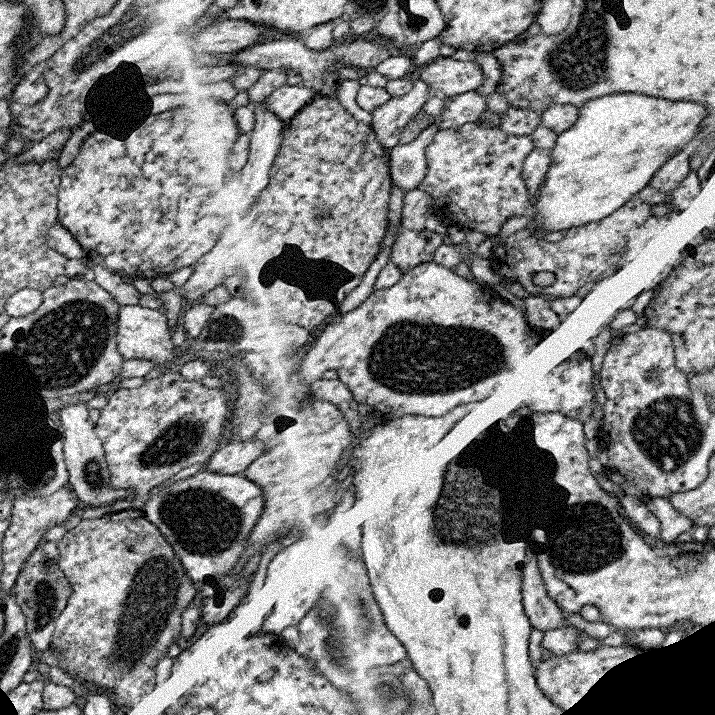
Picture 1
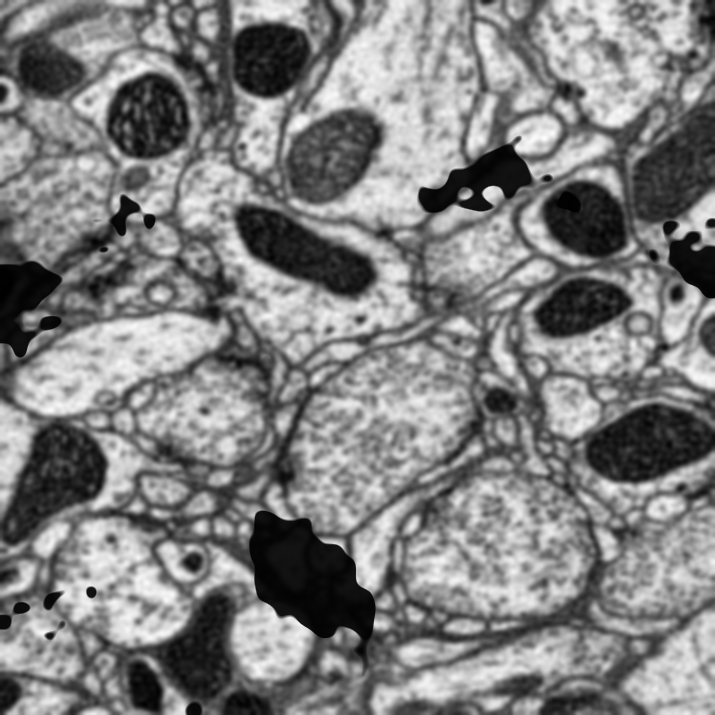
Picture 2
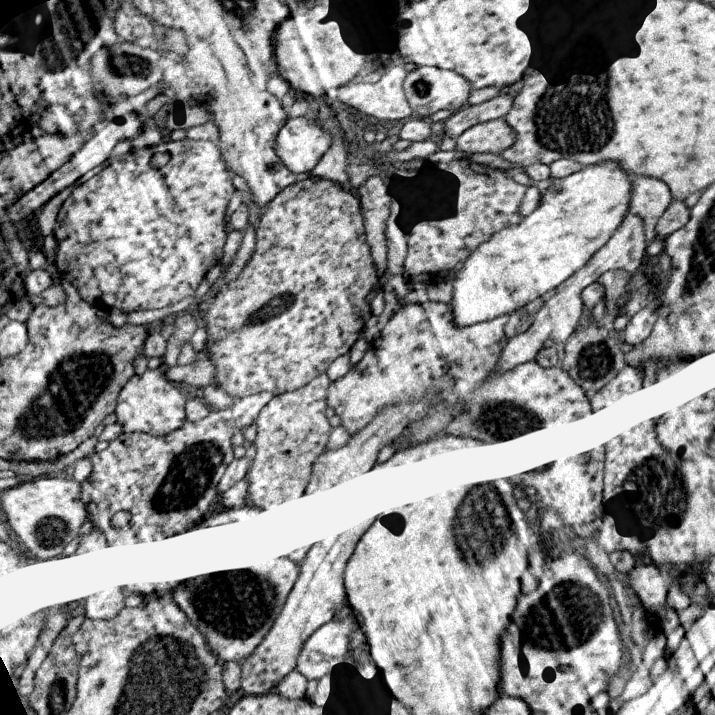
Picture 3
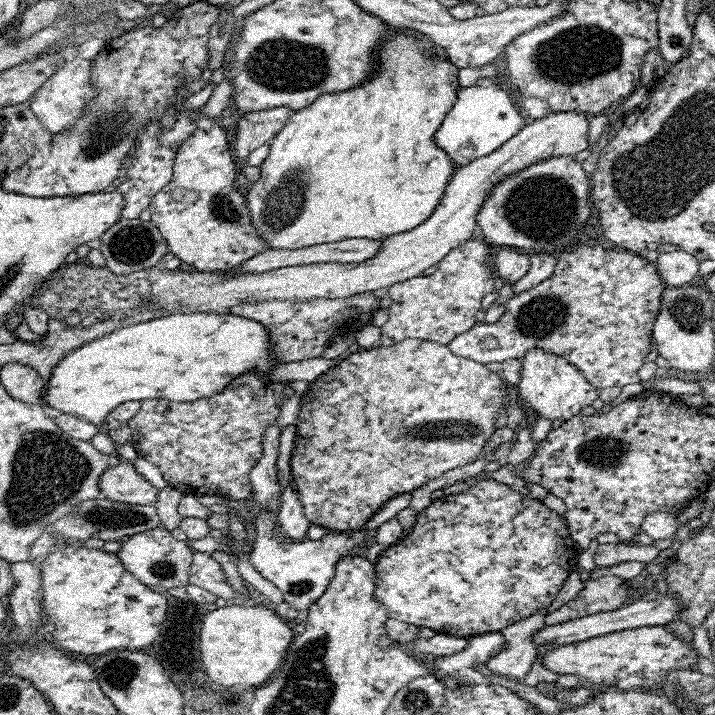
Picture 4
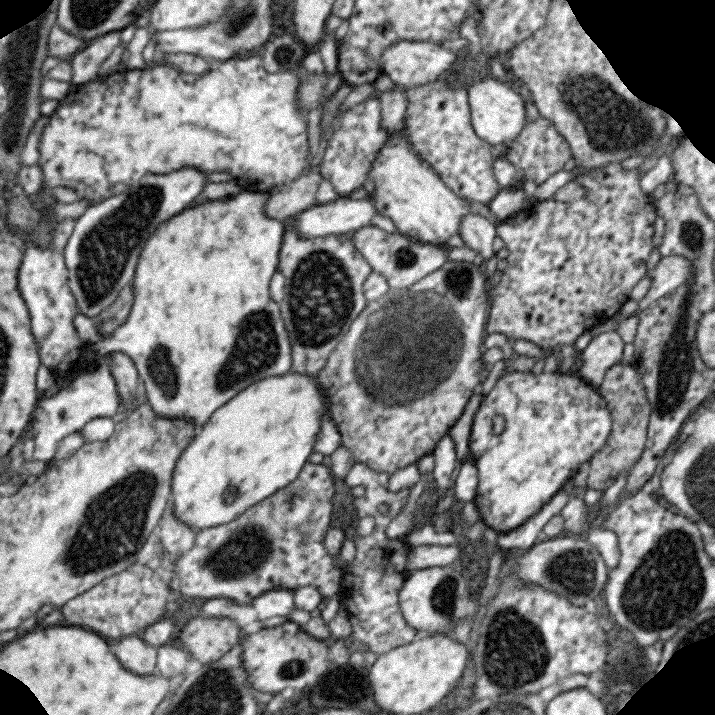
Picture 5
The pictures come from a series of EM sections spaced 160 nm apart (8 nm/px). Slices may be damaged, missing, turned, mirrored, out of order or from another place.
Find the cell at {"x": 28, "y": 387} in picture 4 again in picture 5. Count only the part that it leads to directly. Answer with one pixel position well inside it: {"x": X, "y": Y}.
{"x": 137, "y": 656}

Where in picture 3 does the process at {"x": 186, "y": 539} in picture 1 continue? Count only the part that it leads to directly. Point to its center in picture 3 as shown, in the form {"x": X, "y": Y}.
{"x": 235, "y": 601}

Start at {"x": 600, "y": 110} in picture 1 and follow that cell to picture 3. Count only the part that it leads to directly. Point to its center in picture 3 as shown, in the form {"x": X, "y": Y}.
{"x": 578, "y": 212}

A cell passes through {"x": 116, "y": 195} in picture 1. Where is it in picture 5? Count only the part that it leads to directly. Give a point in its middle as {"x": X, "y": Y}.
{"x": 555, "y": 423}

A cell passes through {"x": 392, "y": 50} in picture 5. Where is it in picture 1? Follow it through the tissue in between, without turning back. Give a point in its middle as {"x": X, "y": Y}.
{"x": 89, "y": 471}

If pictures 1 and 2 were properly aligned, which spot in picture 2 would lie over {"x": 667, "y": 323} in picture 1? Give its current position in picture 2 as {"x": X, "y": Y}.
{"x": 103, "y": 217}

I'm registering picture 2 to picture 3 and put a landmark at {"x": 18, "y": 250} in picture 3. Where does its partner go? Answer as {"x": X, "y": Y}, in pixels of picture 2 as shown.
{"x": 618, "y": 583}

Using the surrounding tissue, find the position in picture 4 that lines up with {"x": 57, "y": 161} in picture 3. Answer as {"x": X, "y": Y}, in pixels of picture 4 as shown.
{"x": 540, "y": 652}

